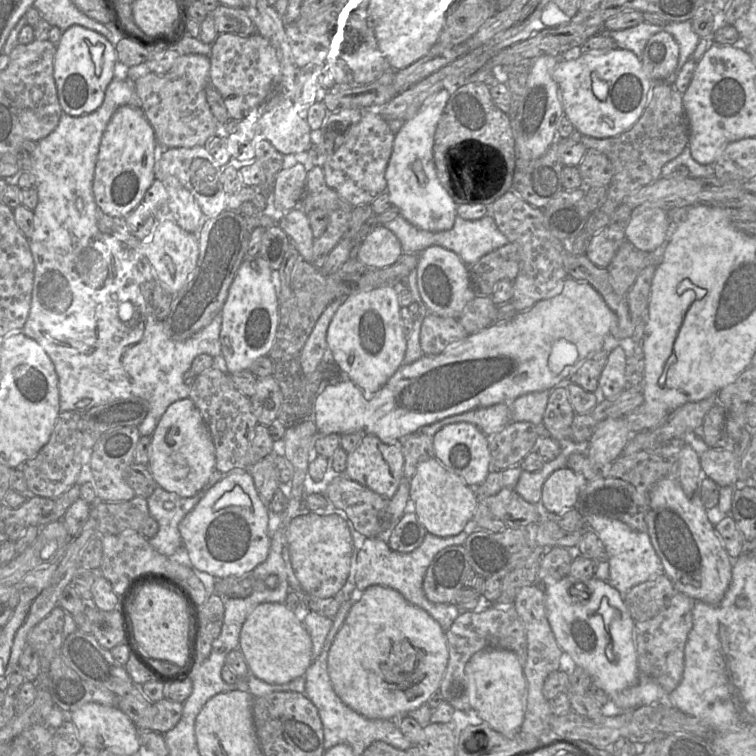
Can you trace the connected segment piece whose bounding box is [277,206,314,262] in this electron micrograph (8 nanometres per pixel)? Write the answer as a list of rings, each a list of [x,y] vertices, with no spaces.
[[[298,206],[286,213],[277,224],[295,245],[300,256],[310,262],[314,237],[307,214]]]

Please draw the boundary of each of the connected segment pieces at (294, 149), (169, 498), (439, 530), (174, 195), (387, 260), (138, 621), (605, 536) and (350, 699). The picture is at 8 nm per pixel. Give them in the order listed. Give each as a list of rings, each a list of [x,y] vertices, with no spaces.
[[[276,93],[265,104],[258,117],[259,133],[281,154],[303,153],[310,149],[311,128],[301,117],[301,109],[288,94]]]
[[[215,469],[204,487],[192,497],[180,497],[157,486],[147,498],[149,515],[157,521],[159,527],[157,534],[148,539],[149,544],[160,554],[178,554],[183,548],[179,523],[224,476],[225,473]]]
[[[435,457],[422,461],[410,480],[410,500],[415,504],[415,514],[425,530],[439,537],[461,533],[473,519],[478,495],[461,477],[445,467]]]
[[[164,176],[162,182],[169,194],[170,217],[183,230],[197,233],[205,216],[195,197],[174,176]]]
[[[378,225],[362,240],[357,259],[373,268],[385,268],[393,265],[402,254],[396,235],[383,225]]]
[[[143,581],[134,588],[130,596],[129,613],[134,627],[135,639],[147,655],[172,661],[177,666],[184,664],[187,656],[188,617],[185,601],[182,597],[156,582]]]
[[[589,514],[585,517],[586,527],[600,538],[604,545],[605,559],[609,564],[608,583],[621,594],[626,594],[632,587],[652,580],[664,573],[663,565],[656,554],[647,532],[638,532],[625,523],[604,516]]]
[[[372,585],[365,589],[334,637],[328,655],[328,674],[334,691],[348,707],[369,719],[392,719],[427,703],[439,691],[449,652],[440,624],[424,609],[408,602],[398,591]]]

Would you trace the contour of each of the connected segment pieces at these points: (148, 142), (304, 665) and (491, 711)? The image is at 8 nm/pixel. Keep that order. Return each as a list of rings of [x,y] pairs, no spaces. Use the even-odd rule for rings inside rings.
[[[130,105],[119,107],[103,133],[94,172],[93,194],[103,214],[124,219],[143,201],[156,179],[156,153],[155,132],[143,110]]]
[[[284,603],[259,604],[242,626],[238,649],[244,655],[250,674],[269,684],[285,684],[303,676],[313,662],[311,638],[303,623]]]
[[[485,648],[471,656],[465,666],[471,708],[492,729],[507,738],[520,731],[527,706],[527,681],[518,656],[510,650]]]

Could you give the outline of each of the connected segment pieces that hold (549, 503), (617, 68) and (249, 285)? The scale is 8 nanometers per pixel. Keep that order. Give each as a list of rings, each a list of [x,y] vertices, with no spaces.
[[[568,467],[560,468],[544,482],[541,502],[549,512],[561,513],[575,508],[579,492],[578,475]]]
[[[612,49],[603,54],[583,53],[575,59],[560,59],[553,71],[559,87],[564,113],[580,134],[593,138],[611,138],[630,129],[641,117],[649,100],[652,80],[641,60],[631,51]]]
[[[259,255],[244,259],[221,309],[221,355],[228,373],[249,370],[259,357],[268,356],[279,324],[279,300],[274,271]]]

